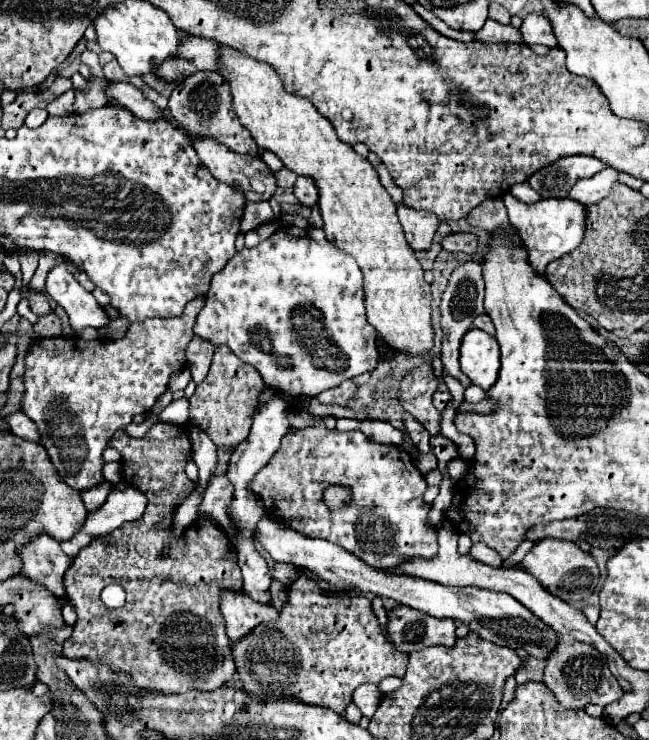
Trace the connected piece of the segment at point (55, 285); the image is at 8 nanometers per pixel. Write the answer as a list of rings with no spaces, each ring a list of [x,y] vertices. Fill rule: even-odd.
[[[62,264],[54,266],[46,278],[46,294],[66,310],[74,334],[80,334],[84,328],[106,326],[110,318],[104,314],[96,298],[86,292],[72,272]]]

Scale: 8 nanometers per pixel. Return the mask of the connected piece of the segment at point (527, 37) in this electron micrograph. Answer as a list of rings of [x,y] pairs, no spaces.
[[[528,14],[522,20],[520,34],[522,34],[524,44],[528,44],[528,46],[534,46],[534,44],[542,44],[542,46],[550,46],[550,48],[556,46],[556,36],[554,36],[552,26],[546,16]]]

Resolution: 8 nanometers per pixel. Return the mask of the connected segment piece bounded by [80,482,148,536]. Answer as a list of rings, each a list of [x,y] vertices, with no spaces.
[[[118,482],[108,494],[106,502],[88,514],[86,524],[80,526],[80,532],[90,536],[110,534],[124,522],[142,518],[146,504],[148,502],[140,490],[132,488],[128,482]]]

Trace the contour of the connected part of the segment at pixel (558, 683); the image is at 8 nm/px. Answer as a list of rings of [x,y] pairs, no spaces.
[[[558,636],[558,648],[546,660],[544,682],[556,694],[558,702],[566,708],[584,708],[586,704],[608,706],[610,702],[622,698],[622,688],[608,668],[606,656],[600,654],[590,644],[582,644],[570,636]]]

